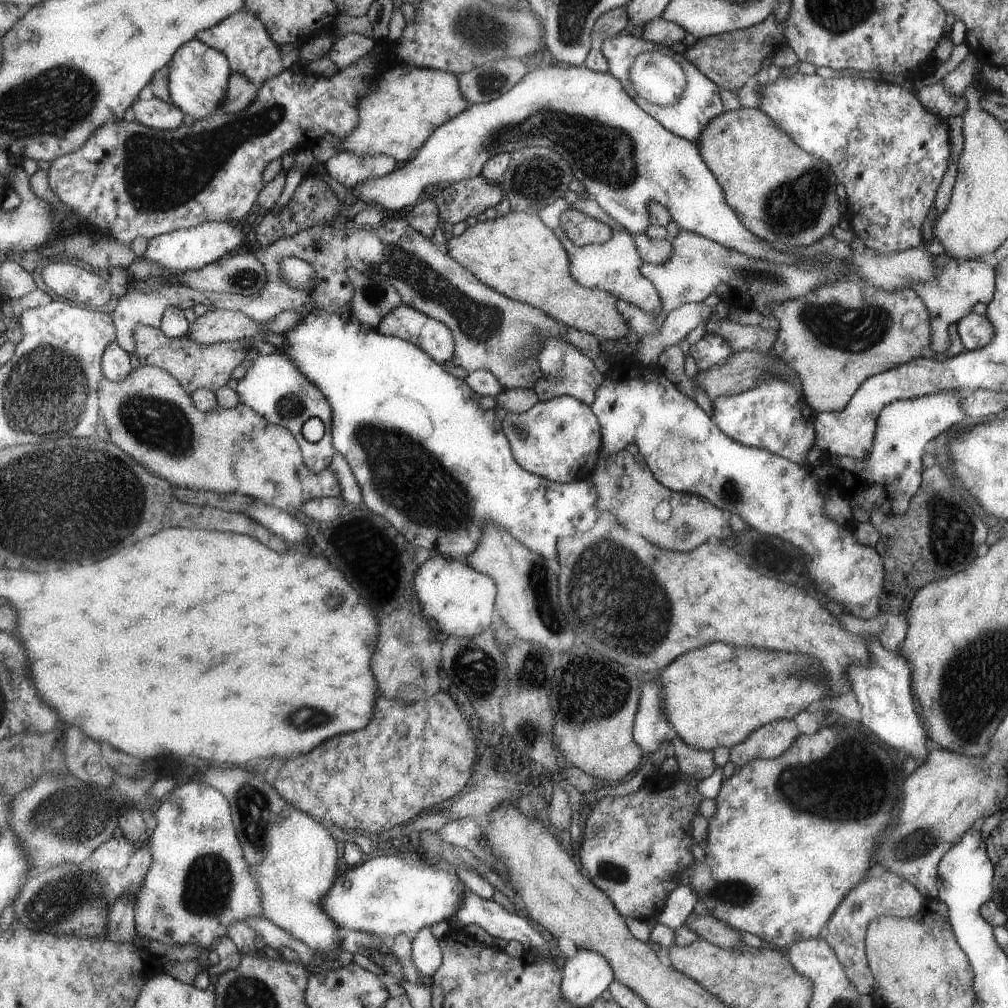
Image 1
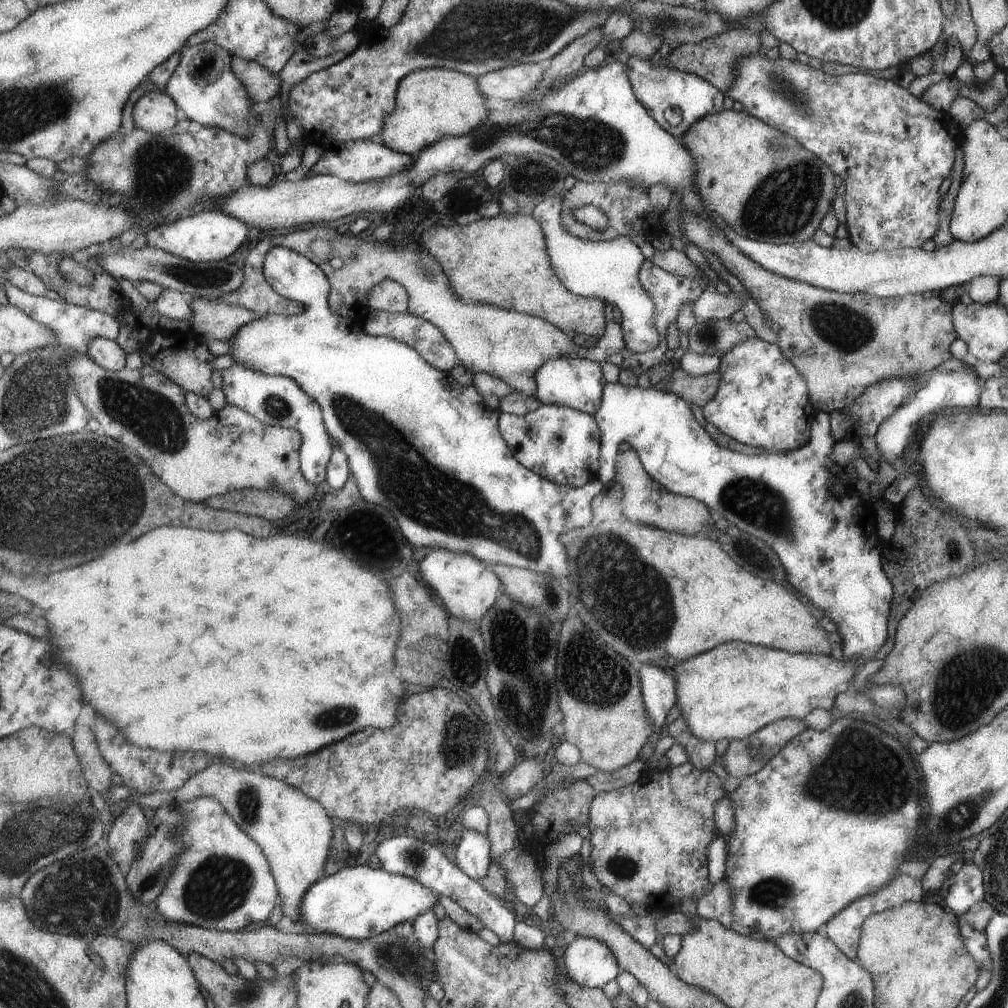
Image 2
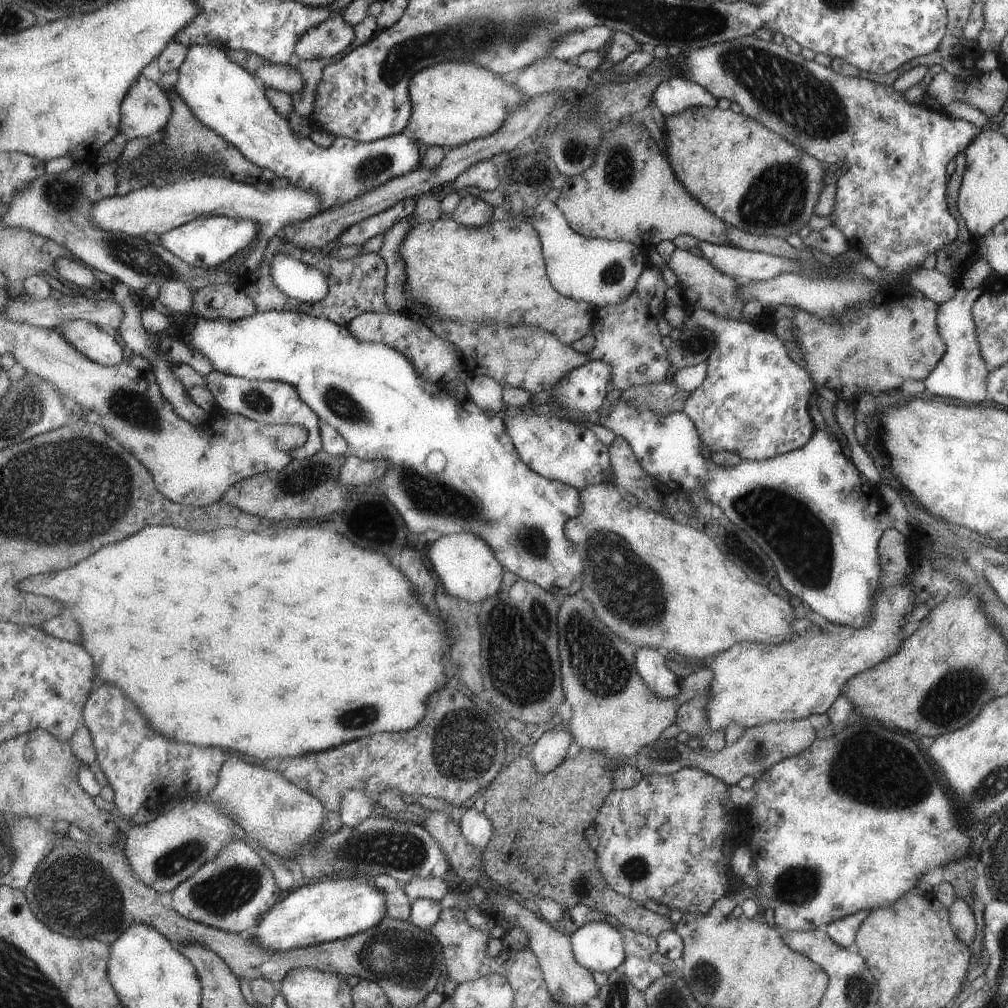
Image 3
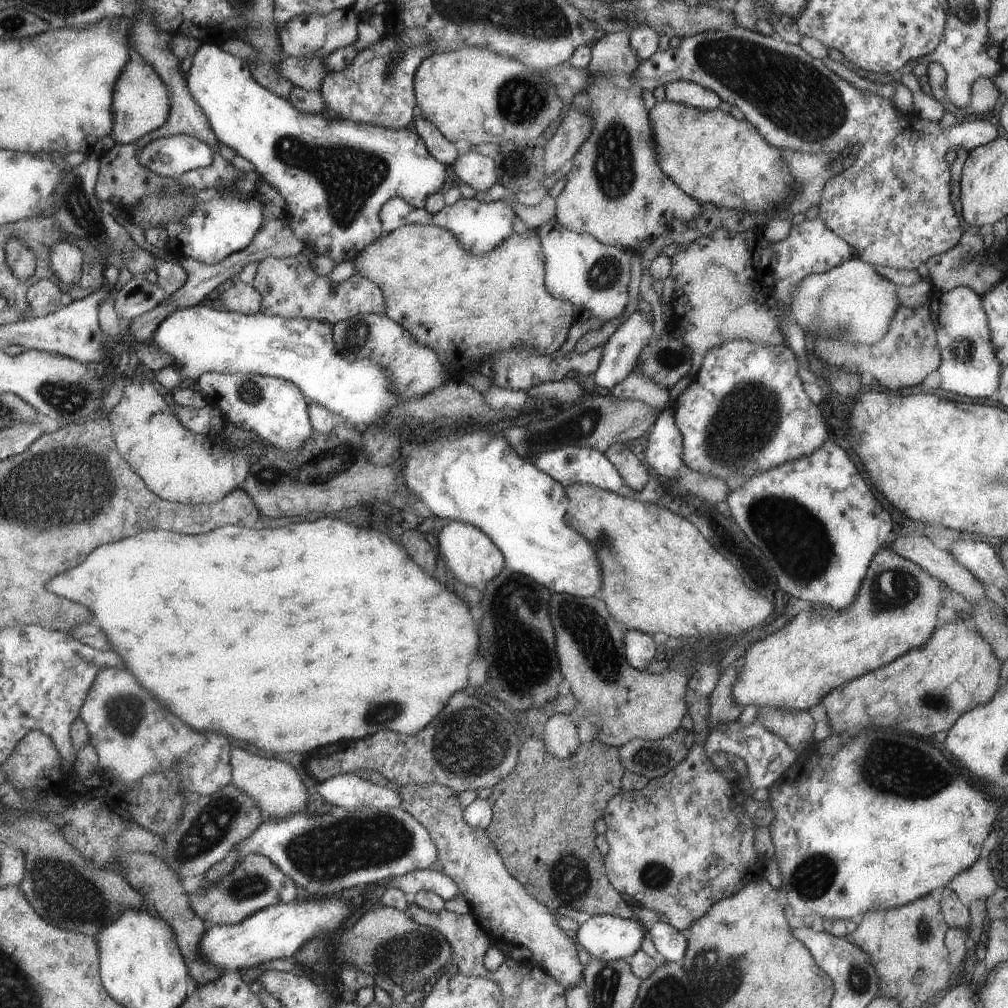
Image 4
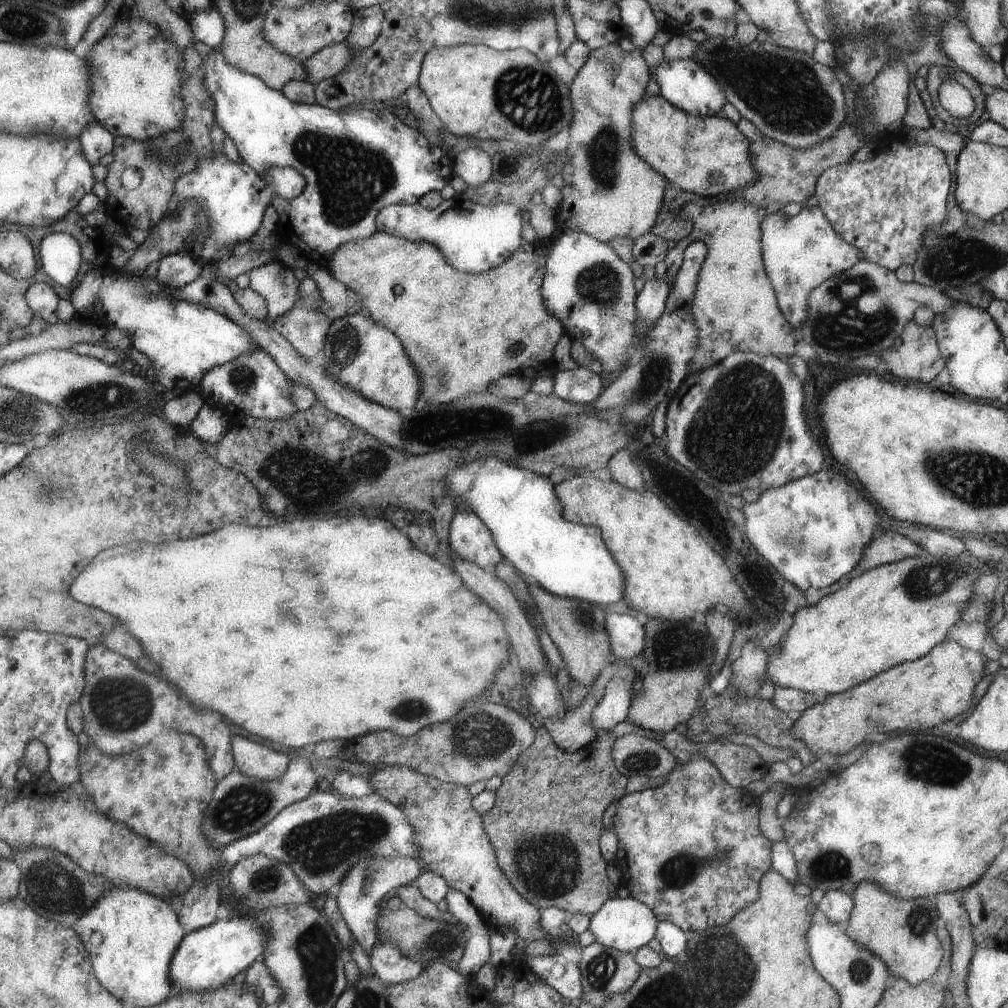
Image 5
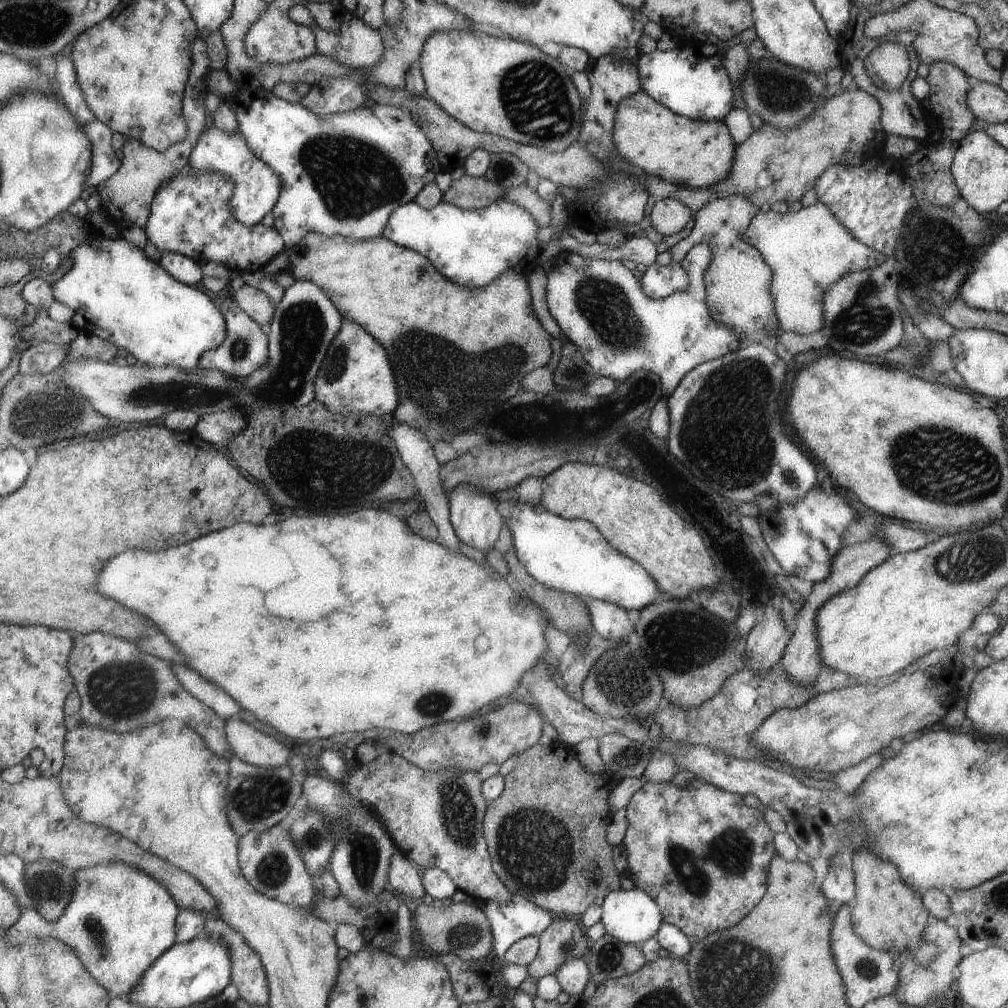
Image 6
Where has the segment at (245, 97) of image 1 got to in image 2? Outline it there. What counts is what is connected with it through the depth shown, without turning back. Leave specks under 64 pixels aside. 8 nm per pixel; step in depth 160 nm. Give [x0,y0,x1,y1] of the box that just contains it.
[230,56,280,107]

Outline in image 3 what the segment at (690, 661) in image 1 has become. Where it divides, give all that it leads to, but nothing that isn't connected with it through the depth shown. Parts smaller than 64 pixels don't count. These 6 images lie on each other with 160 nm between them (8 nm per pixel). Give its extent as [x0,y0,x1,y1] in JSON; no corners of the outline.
[705,528,913,730]

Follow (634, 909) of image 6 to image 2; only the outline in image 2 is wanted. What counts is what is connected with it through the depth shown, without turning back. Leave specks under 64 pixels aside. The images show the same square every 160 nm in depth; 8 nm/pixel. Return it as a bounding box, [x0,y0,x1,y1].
[562,936,620,988]

